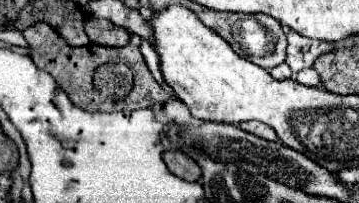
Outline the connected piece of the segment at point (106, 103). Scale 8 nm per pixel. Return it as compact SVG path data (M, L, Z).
M37 23L31 29L23 31L35 65L57 81L61 89L69 95L69 99L81 107L83 111L135 111L153 107L155 103L165 103L169 93L165 93L159 83L151 77L141 53L141 37L131 35L131 43L121 49L101 47L101 45L85 45L85 47L71 47L57 31L53 31L47 23Z

